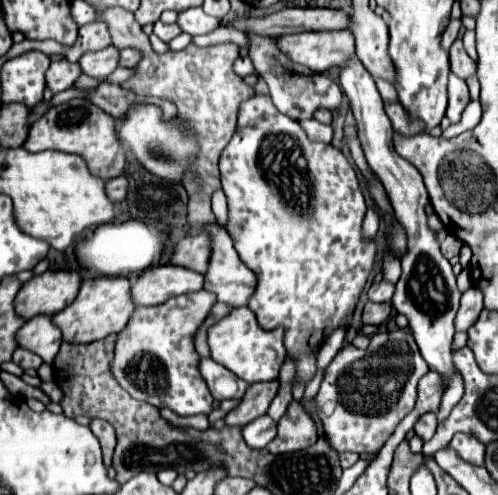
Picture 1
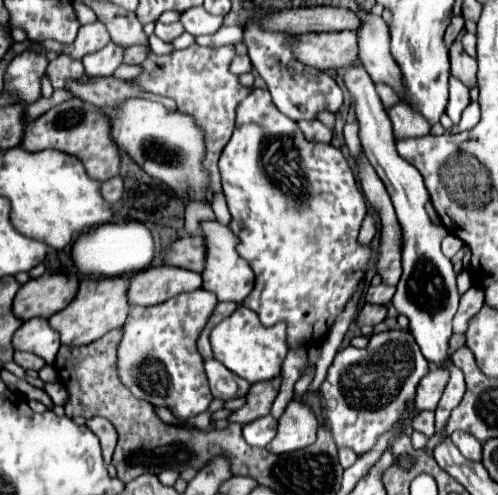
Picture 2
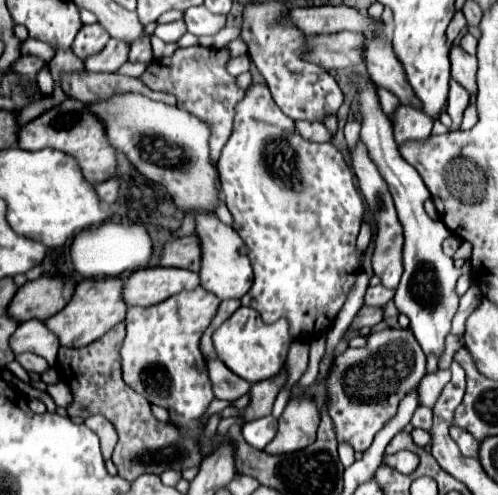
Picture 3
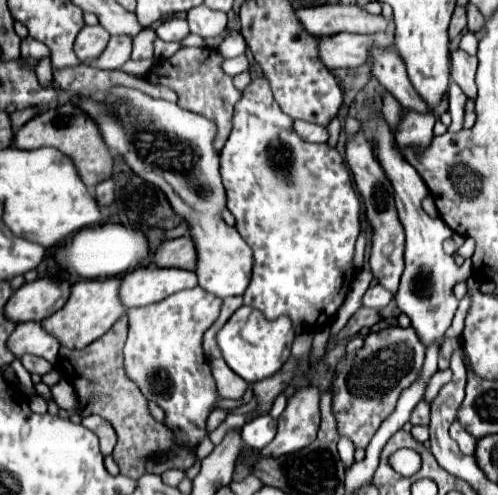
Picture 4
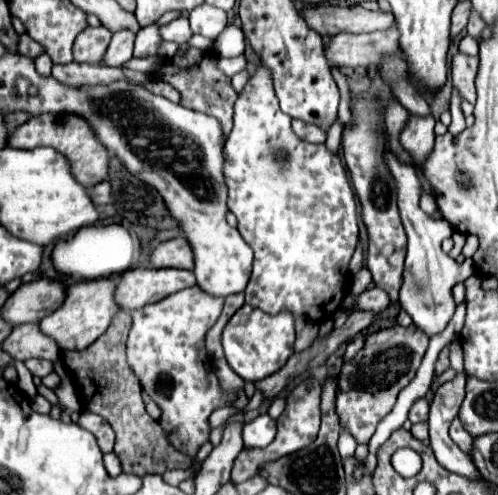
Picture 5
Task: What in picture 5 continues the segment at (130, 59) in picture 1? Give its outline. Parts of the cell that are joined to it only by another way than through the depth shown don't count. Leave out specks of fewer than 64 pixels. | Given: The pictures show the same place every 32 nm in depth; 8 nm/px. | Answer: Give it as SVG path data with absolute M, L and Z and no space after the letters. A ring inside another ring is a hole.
M146 26L136 34L136 42L134 42L134 58L148 58L156 54L156 48L160 44L160 34L158 34L158 26Z

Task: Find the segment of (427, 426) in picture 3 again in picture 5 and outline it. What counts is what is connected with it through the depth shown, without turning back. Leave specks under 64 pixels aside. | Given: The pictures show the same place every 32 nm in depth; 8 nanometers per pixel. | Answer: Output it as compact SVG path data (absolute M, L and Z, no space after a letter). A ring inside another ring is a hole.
M420 398L420 400L412 406L408 418L410 418L412 424L426 422L426 420L428 420L428 412L430 412L430 404L428 404L428 400L426 400L426 398Z

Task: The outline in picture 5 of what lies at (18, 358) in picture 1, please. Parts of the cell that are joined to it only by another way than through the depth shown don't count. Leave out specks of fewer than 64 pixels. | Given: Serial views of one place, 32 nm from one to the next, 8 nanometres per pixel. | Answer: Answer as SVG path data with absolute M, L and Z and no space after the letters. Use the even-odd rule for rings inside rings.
M28 358L28 360L24 360L24 364L26 364L26 368L28 368L28 370L30 370L34 376L40 376L40 378L52 372L52 362L48 362L48 360Z

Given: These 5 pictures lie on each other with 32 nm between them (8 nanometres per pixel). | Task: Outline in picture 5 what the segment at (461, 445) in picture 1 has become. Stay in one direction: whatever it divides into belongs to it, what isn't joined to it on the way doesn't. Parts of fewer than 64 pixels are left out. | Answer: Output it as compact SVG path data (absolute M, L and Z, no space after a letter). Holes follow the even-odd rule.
M454 418L452 426L450 426L450 438L458 444L458 448L460 448L462 452L466 452L466 454L470 454L470 452L472 452L474 438L464 430L464 426L460 424L460 420L458 420L458 418Z

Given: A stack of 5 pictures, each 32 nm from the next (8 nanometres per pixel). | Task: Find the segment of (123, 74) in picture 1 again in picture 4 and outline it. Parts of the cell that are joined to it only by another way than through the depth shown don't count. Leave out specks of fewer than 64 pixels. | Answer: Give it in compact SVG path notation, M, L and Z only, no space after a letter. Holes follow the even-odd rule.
M128 60L120 70L126 74L132 74L132 76L142 76L152 68L152 64L154 64L154 60Z

